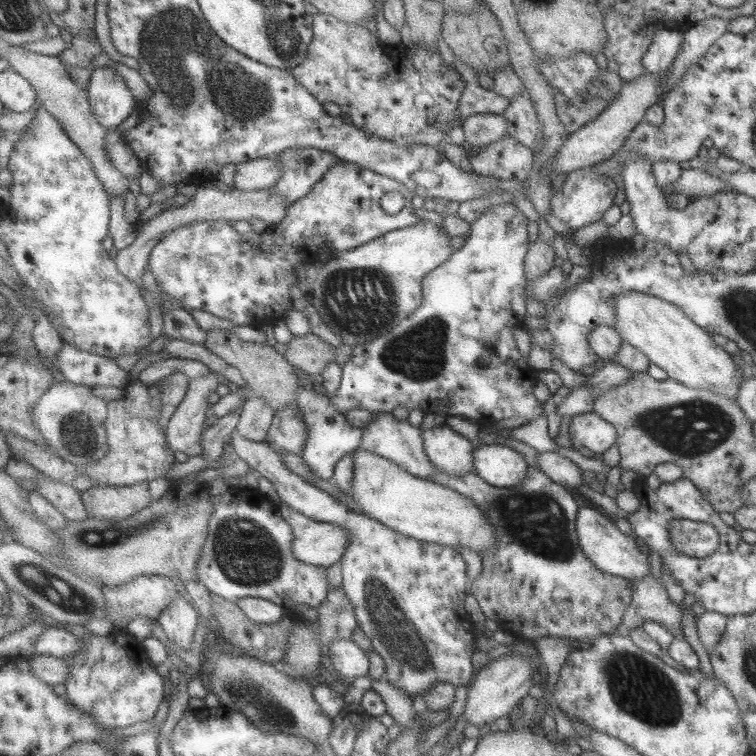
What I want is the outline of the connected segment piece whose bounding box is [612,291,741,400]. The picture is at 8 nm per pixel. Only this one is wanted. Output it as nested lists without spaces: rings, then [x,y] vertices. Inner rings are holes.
[[[637,291],[615,295],[614,332],[622,342],[631,344],[666,372],[670,379],[692,389],[713,391],[736,400],[741,376],[723,348],[716,346],[712,335],[696,326],[674,304]]]

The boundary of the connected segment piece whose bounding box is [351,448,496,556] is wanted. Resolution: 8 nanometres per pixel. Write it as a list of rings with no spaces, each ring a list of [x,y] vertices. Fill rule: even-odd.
[[[361,448],[351,453],[355,459],[351,498],[367,516],[419,541],[437,543],[457,550],[471,549],[481,556],[494,548],[495,529],[489,525],[489,516],[485,516],[485,512],[469,496],[463,496],[457,490],[433,482],[430,478],[415,476],[385,456]]]

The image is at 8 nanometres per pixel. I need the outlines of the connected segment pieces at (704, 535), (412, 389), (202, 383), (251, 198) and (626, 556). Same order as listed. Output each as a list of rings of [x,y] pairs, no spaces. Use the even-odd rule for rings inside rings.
[[[675,518],[668,523],[667,535],[677,553],[692,558],[709,557],[718,548],[718,533],[708,523]]]
[[[513,204],[491,206],[479,220],[475,220],[475,224],[471,225],[470,236],[466,238],[462,248],[455,250],[451,259],[425,276],[422,286],[423,302],[421,306],[391,333],[379,336],[371,342],[363,342],[363,344],[352,347],[352,356],[343,366],[344,374],[341,390],[331,397],[331,402],[337,406],[337,410],[341,414],[346,414],[351,408],[361,407],[378,413],[379,411],[394,411],[401,406],[405,406],[409,410],[420,409],[424,413],[444,414],[446,418],[460,416],[482,424],[495,423],[498,420],[503,420],[503,418],[511,418],[511,416],[521,416],[528,423],[541,416],[541,413],[545,412],[545,404],[539,402],[533,396],[533,386],[538,380],[538,371],[532,365],[527,366],[525,352],[521,352],[521,348],[517,348],[517,329],[525,328],[526,317],[529,317],[528,304],[525,303],[527,277],[524,273],[524,258],[528,252],[527,250],[519,250],[519,244],[525,246],[527,240],[529,240],[527,234],[519,234],[519,210]]]
[[[213,370],[207,376],[203,374],[201,378],[190,380],[185,400],[167,425],[167,440],[173,451],[183,452],[187,456],[203,454],[205,420],[211,408],[209,396],[217,393],[220,386],[219,376]]]
[[[198,184],[196,195],[181,207],[167,209],[157,214],[149,221],[139,224],[135,240],[124,249],[117,251],[116,262],[121,272],[135,282],[139,282],[141,276],[145,276],[150,267],[152,250],[159,244],[168,232],[187,226],[194,222],[205,220],[230,220],[247,221],[250,218],[259,218],[268,226],[277,225],[285,220],[288,213],[287,202],[272,190],[262,189],[257,191],[243,191],[237,188],[218,188],[207,184]]]
[[[590,507],[577,509],[575,529],[581,553],[600,572],[630,580],[631,583],[650,575],[651,555],[649,552],[638,540],[622,534],[604,512]]]

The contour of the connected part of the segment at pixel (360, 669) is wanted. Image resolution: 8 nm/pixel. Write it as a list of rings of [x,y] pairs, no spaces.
[[[335,638],[329,646],[330,659],[338,673],[346,679],[369,677],[371,660],[368,651],[347,638]]]

